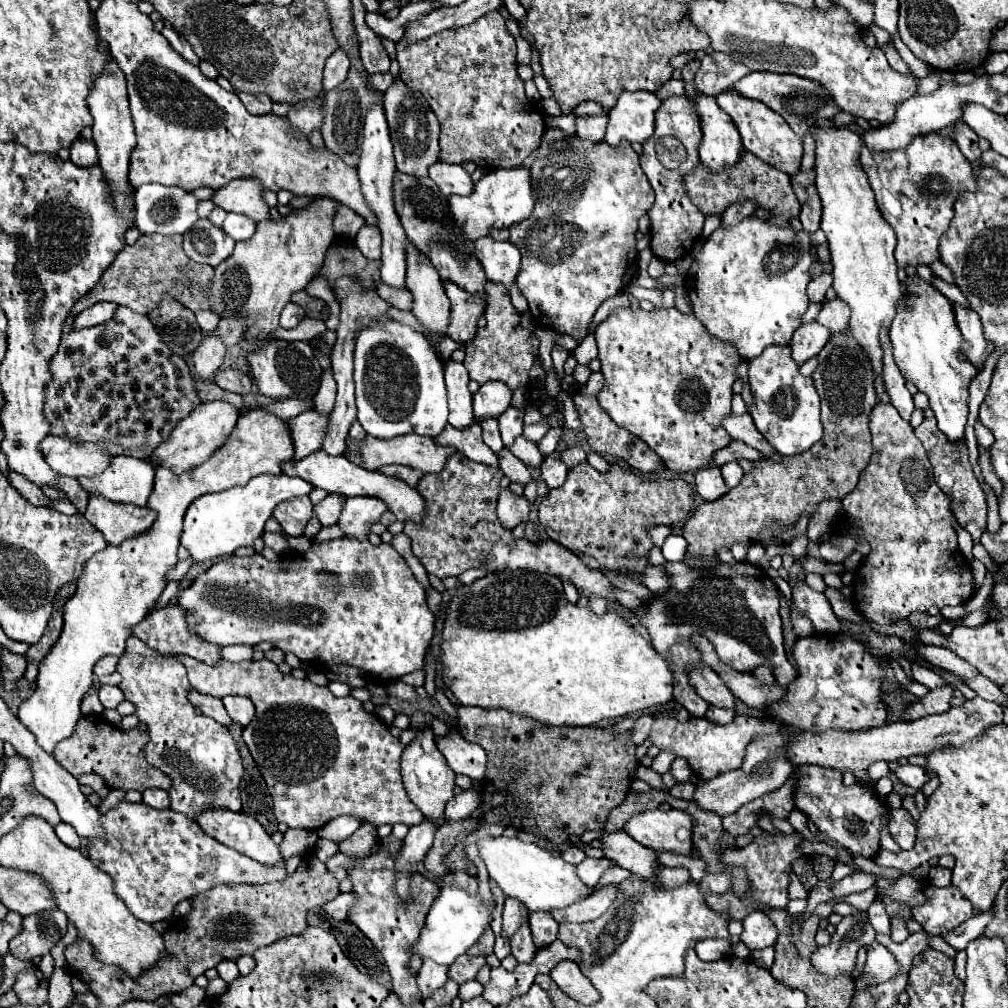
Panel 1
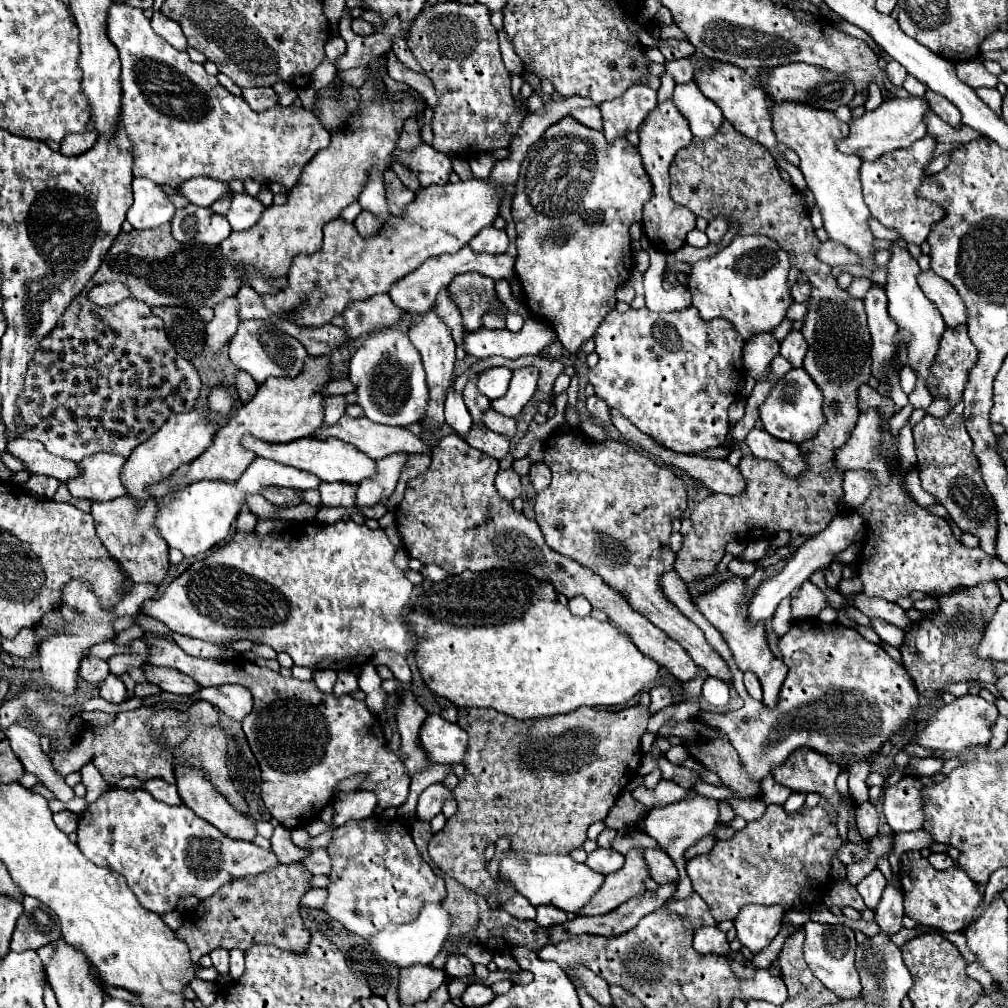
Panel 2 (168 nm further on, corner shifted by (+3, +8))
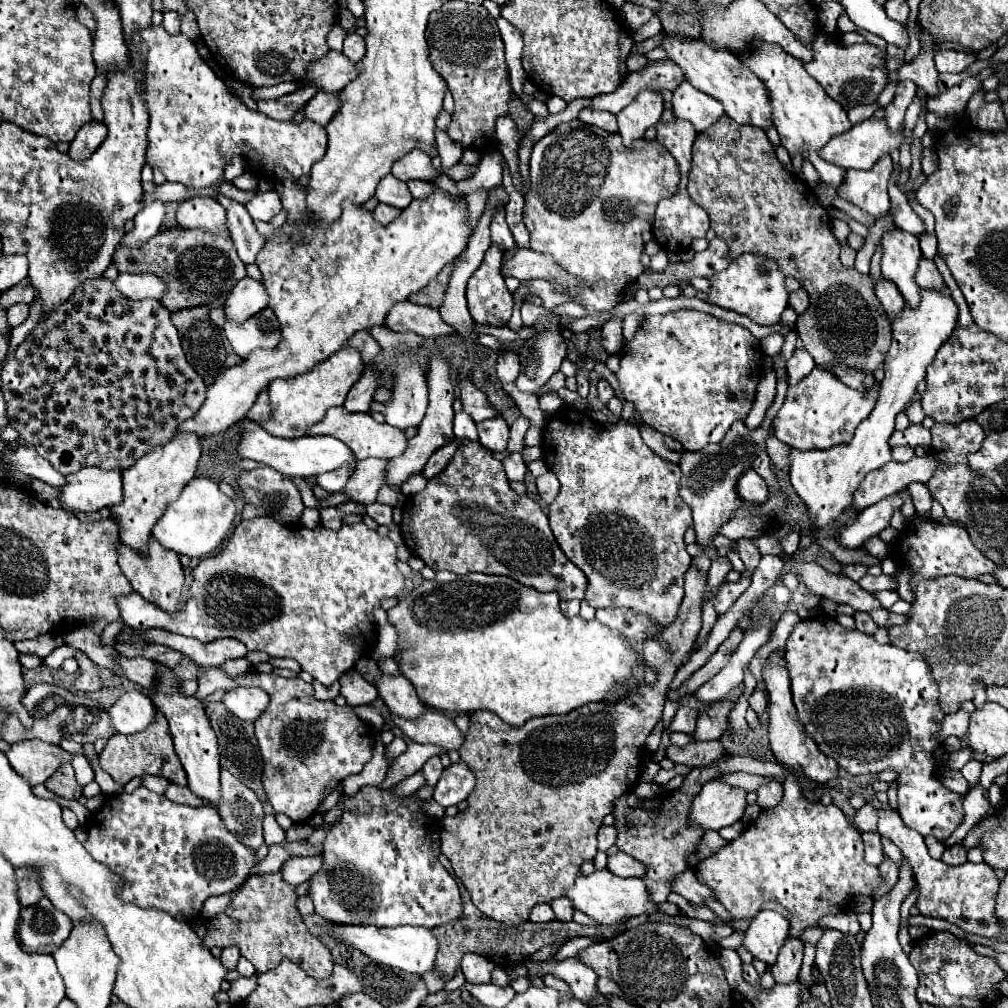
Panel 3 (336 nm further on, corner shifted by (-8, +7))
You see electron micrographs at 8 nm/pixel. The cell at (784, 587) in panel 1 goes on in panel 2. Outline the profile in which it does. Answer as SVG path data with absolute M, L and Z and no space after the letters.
M784 599L784 601L780 603L780 607L776 609L774 617L772 617L772 629L774 629L774 633L776 633L776 635L780 635L780 637L782 637L784 633L788 633L790 625L792 625L790 599Z

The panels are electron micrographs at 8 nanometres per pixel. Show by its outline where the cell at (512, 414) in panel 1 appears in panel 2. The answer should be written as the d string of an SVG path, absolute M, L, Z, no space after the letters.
M536 367L516 369L510 379L510 387L508 387L506 395L502 395L500 399L494 399L492 407L506 417L512 417L512 419L518 417L522 407L532 399L534 391L536 391L536 381L538 381Z

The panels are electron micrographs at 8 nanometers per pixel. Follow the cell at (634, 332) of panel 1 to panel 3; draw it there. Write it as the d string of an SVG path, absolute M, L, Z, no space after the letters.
M677 310L647 316L635 336L619 350L619 370L615 378L627 402L633 402L643 422L661 434L683 444L687 452L699 452L707 444L719 444L735 420L745 420L755 398L755 388L763 372L763 352L759 340L743 326L725 322L707 312Z

